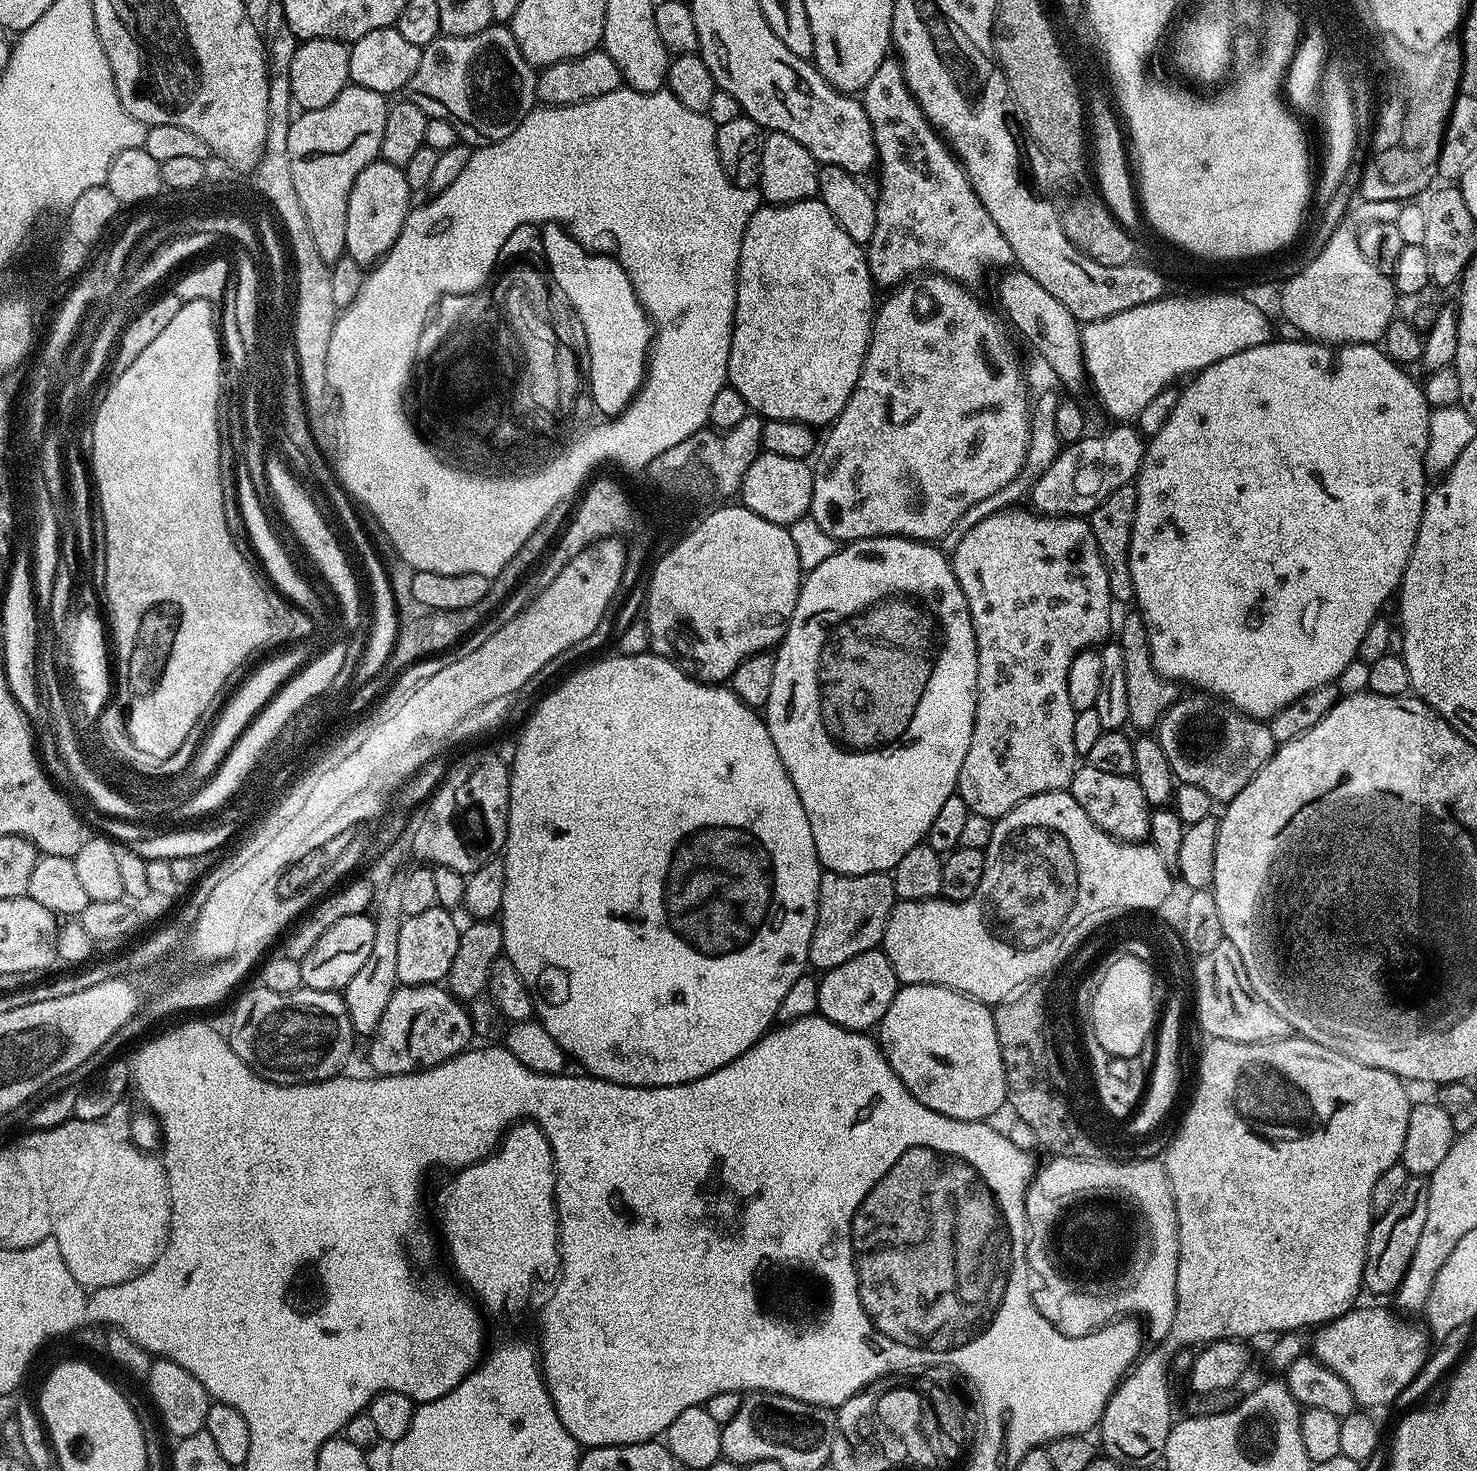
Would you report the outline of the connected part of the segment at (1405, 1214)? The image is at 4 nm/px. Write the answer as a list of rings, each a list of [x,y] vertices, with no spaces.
[[[1409,1177],[1405,1189],[1398,1194],[1397,1201],[1386,1210],[1386,1214],[1375,1219],[1367,1240],[1367,1261],[1364,1263],[1364,1283],[1366,1292],[1372,1294],[1395,1293],[1408,1269],[1410,1258],[1418,1244],[1422,1227],[1426,1224],[1429,1205],[1429,1184],[1427,1177]]]

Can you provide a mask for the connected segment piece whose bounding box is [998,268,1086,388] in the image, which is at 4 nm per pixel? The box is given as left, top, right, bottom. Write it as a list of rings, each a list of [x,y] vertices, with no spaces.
[[[1019,268],[1003,273],[998,284],[998,298],[1006,310],[1007,321],[1029,340],[1055,376],[1066,386],[1076,388],[1084,384],[1084,355],[1081,346],[1081,325],[1058,298],[1043,289],[1030,275]]]

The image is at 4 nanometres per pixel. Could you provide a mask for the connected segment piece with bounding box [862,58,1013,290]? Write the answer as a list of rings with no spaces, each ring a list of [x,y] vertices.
[[[889,58],[878,66],[874,78],[865,86],[862,103],[870,118],[876,143],[876,159],[880,172],[880,193],[875,193],[876,222],[874,234],[866,245],[868,269],[873,281],[884,290],[892,290],[905,280],[920,274],[949,276],[965,286],[976,286],[984,276],[984,268],[1004,270],[1013,263],[1010,242],[990,216],[986,206],[974,190],[968,172],[952,151],[947,140],[924,117],[920,103],[912,97],[904,77],[904,65],[899,59]]]

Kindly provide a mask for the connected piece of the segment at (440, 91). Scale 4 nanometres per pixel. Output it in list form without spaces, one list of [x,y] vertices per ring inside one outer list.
[[[493,26],[478,34],[469,36],[436,36],[434,42],[420,50],[418,70],[410,78],[406,89],[406,98],[418,106],[429,118],[445,120],[454,126],[457,137],[473,149],[484,148],[494,142],[502,142],[537,107],[536,78],[537,69],[522,54],[514,38],[511,27]]]

